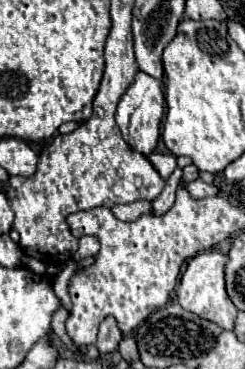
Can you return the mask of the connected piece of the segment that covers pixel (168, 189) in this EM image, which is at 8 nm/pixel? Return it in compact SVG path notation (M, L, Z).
M176 167L176 169L174 169L174 173L166 179L166 185L164 185L162 193L152 201L152 211L154 211L156 215L166 213L166 211L174 205L174 193L176 193L176 189L178 189L180 175L182 175L182 169L180 169L180 167Z

